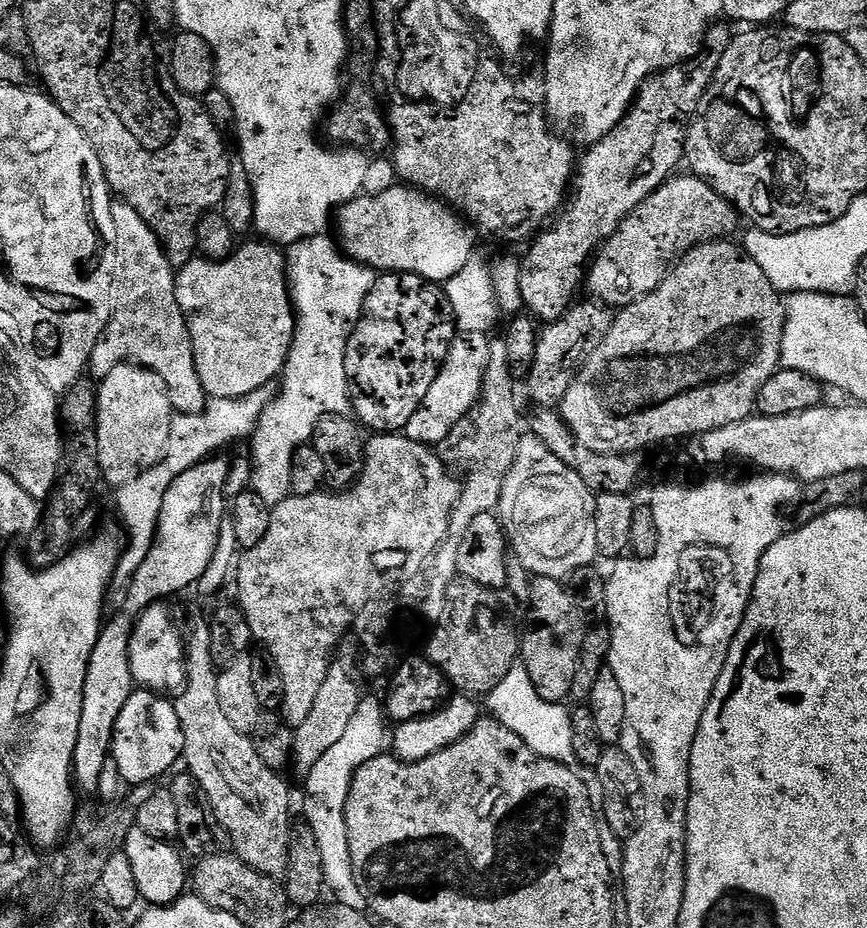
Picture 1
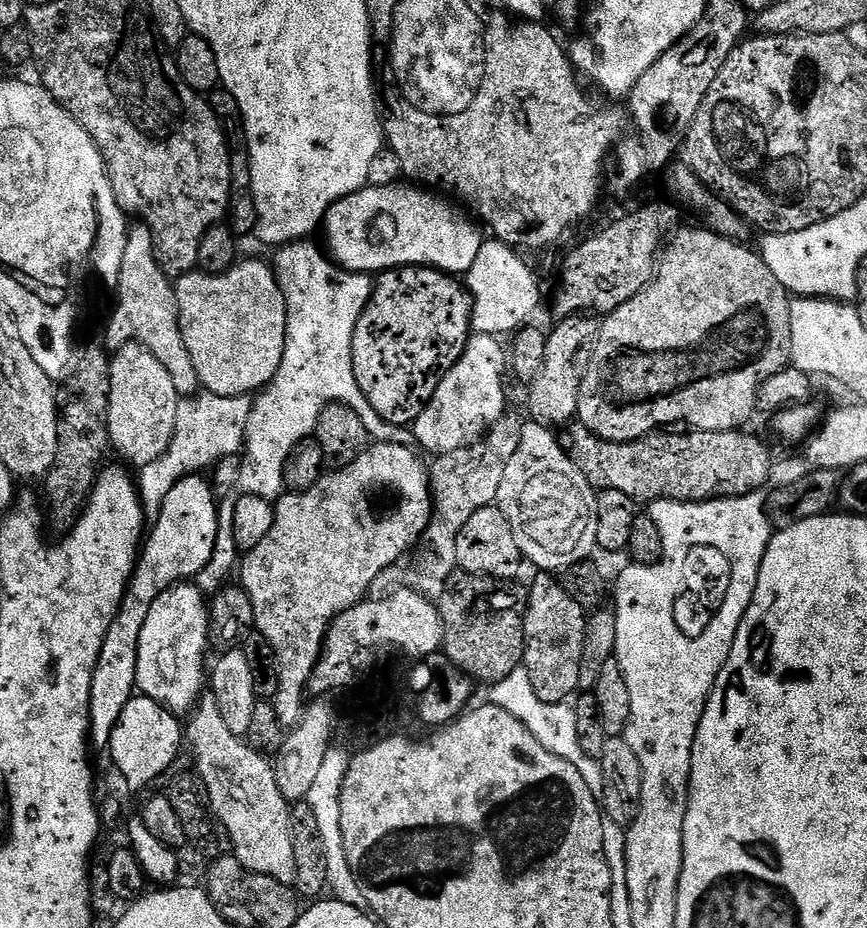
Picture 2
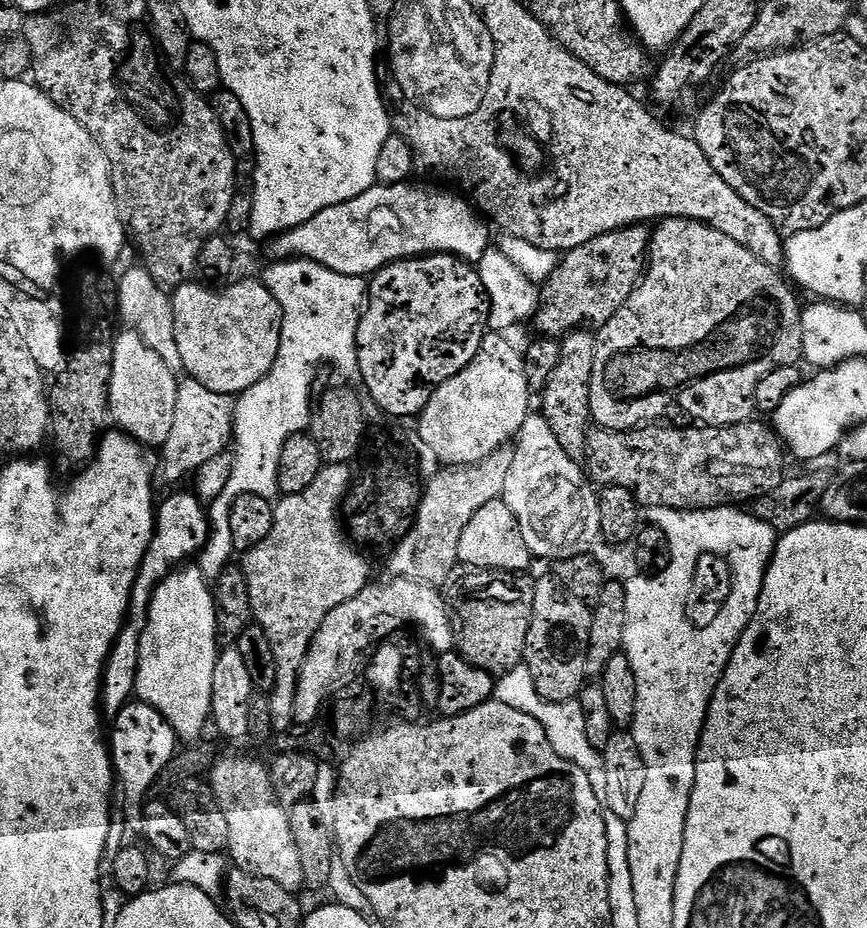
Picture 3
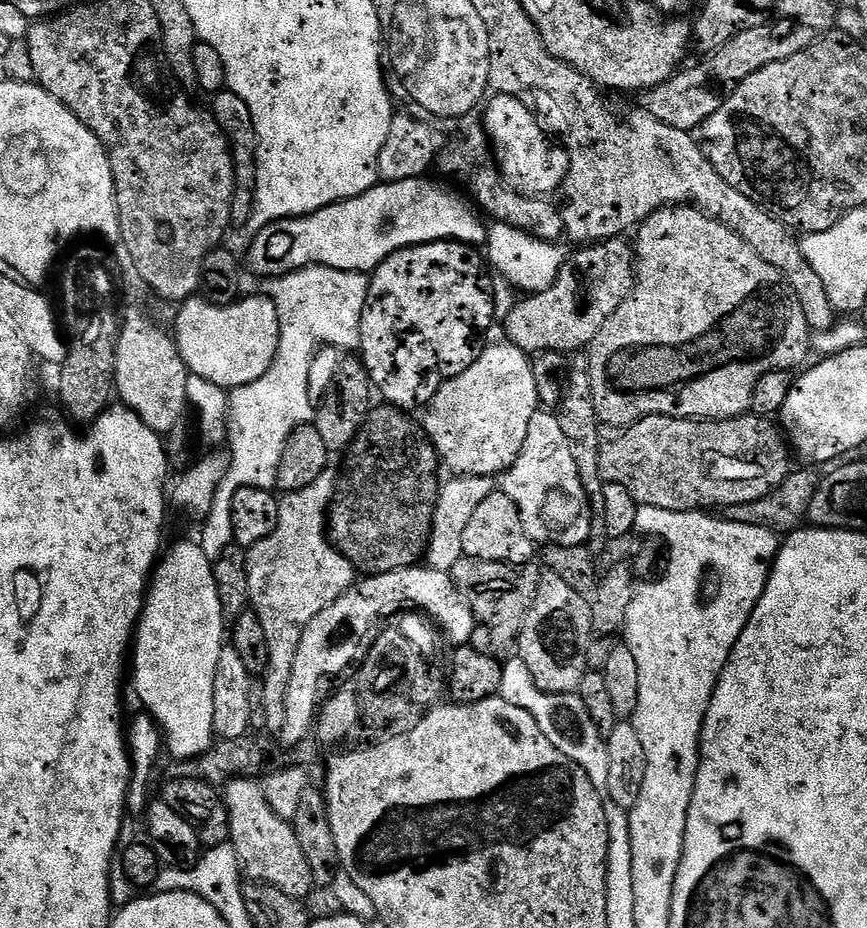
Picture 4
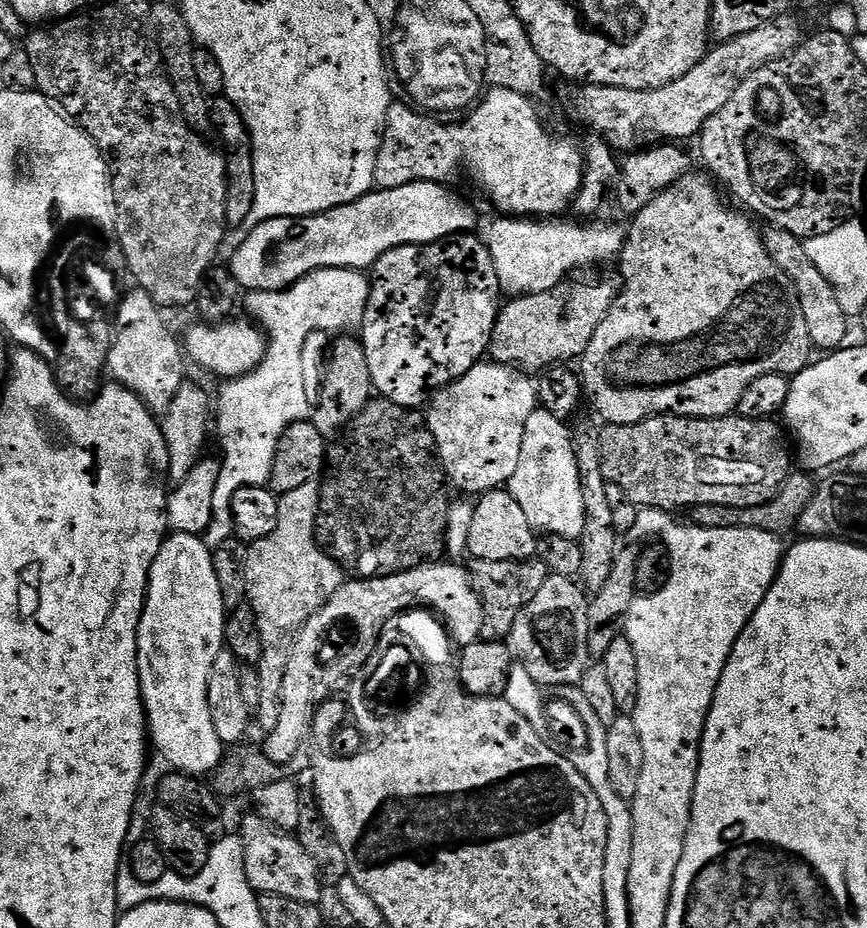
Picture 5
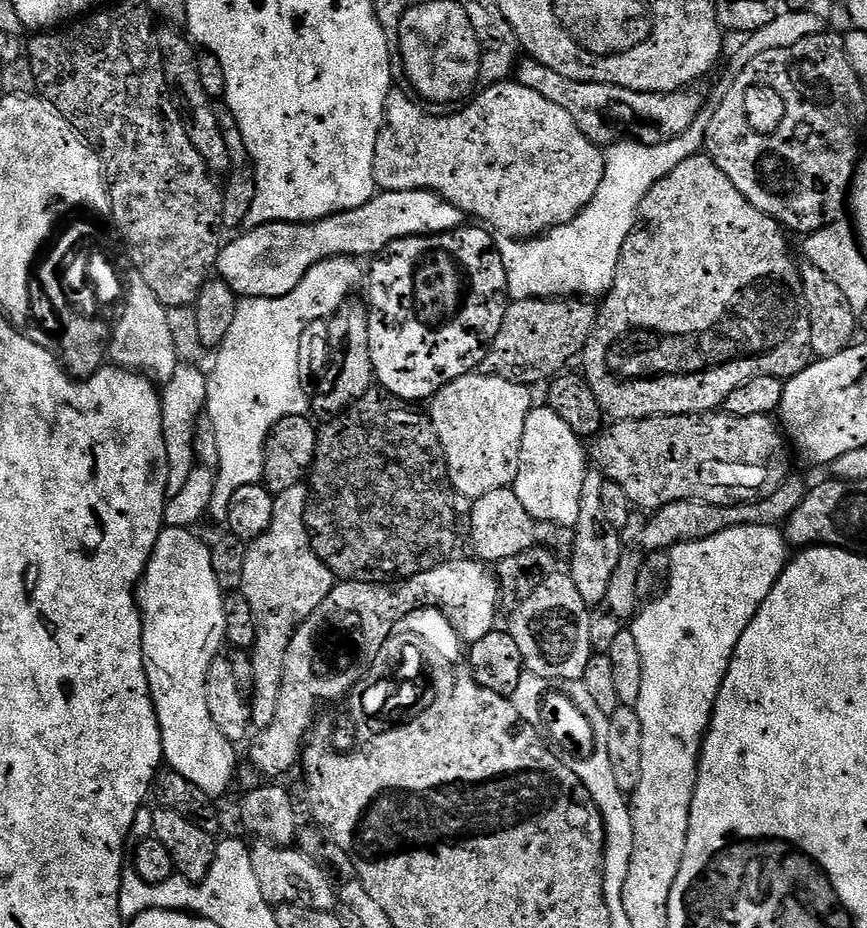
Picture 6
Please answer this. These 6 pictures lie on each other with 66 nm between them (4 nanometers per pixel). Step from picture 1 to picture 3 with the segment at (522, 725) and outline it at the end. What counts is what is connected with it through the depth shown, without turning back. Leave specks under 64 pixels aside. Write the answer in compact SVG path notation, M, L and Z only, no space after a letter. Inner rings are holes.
M523 662L496 680L494 696L506 706L514 706L533 716L542 726L542 730L546 732L550 746L554 746L554 750L559 756L574 762L574 766L586 770L592 784L602 786L606 782L604 758L601 749L590 746L590 742L586 738L586 720L582 718L582 710L580 708L551 708L550 702L540 699L538 690L534 690L528 668Z

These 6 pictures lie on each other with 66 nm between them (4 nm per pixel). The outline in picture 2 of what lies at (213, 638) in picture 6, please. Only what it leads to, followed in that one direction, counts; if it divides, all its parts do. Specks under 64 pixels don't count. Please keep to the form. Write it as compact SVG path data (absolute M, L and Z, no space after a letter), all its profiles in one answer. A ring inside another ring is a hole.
M192 582L176 584L150 606L138 638L136 686L141 697L153 699L175 714L191 713L199 704L206 688L204 655L210 652L208 610L205 593Z

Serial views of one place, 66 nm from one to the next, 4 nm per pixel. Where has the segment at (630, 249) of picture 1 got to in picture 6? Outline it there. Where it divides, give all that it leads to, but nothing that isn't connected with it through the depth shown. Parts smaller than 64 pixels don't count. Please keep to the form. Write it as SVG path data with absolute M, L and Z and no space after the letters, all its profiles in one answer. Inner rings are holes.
M584 298L512 300L502 318L502 330L498 330L479 371L525 386L543 385L583 353L596 325L597 311L597 305Z

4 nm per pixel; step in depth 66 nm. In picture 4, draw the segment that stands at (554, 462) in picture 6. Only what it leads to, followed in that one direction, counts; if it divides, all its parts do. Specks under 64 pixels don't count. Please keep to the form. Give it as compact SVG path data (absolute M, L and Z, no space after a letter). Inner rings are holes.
M537 410L534 418L530 418L530 430L526 430L526 442L522 442L522 450L518 454L518 458L512 465L509 466L507 472L503 473L502 490L510 498L510 502L514 502L514 506L518 506L518 514L522 518L522 526L526 526L526 534L532 539L533 545L543 546L549 544L557 544L560 547L578 547L587 545L592 535L592 522L594 519L593 513L590 511L588 495L584 493L582 486L582 478L578 466L574 466L574 458L570 454L570 448L565 440L565 435L562 434L562 428L558 426L555 415L548 410Z

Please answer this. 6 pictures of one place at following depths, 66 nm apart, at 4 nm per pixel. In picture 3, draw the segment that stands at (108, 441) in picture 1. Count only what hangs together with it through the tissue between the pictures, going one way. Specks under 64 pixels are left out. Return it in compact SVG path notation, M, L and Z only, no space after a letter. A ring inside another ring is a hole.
M134 331L117 335L111 341L113 350L113 374L109 382L109 413L116 424L115 427L125 436L132 437L138 443L149 449L159 449L170 438L170 429L174 427L174 406L178 406L178 390L180 380L177 373L162 360L161 355L156 354L145 342L143 337Z

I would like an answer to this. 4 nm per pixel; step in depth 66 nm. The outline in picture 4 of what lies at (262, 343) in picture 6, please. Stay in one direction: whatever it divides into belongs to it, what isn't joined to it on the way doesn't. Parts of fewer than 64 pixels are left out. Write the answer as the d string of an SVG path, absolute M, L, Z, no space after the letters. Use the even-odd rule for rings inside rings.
M300 268L285 276L268 278L263 281L263 295L268 296L274 302L280 319L280 349L276 352L274 362L262 378L250 382L241 388L231 389L230 395L225 389L214 386L214 382L206 382L206 378L198 378L189 375L186 382L187 407L196 415L194 432L200 435L200 440L205 444L204 448L219 449L224 439L228 436L226 448L232 454L229 473L220 484L214 498L213 508L207 519L203 521L204 529L200 532L198 543L200 549L208 555L208 559L215 561L233 543L232 538L232 499L238 490L243 488L276 488L276 475L278 474L278 462L282 462L282 450L286 446L286 438L298 426L313 423L314 403L308 397L308 383L312 380L312 363L316 360L316 351L323 344L329 344L332 348L360 347L360 327L362 326L362 314L368 305L368 286L370 280L362 272L339 272L333 268Z

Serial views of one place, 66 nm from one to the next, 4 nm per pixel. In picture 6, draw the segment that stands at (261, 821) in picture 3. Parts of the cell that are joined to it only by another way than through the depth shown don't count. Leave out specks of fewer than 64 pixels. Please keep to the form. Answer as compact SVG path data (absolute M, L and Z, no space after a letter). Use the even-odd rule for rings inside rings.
M256 840L251 845L254 874L262 889L262 898L273 906L297 904L310 906L310 910L333 911L338 904L337 885L306 854L295 846L277 846L269 840Z

